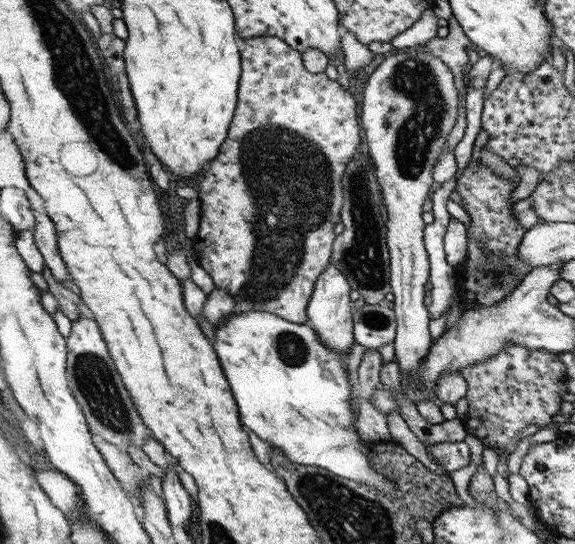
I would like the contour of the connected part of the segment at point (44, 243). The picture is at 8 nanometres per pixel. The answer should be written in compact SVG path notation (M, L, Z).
M36 213L37 224L33 228L33 237L36 246L42 253L45 260L45 266L51 270L54 278L61 283L69 282L66 279L66 265L61 257L58 243L57 230L52 219L46 213Z

